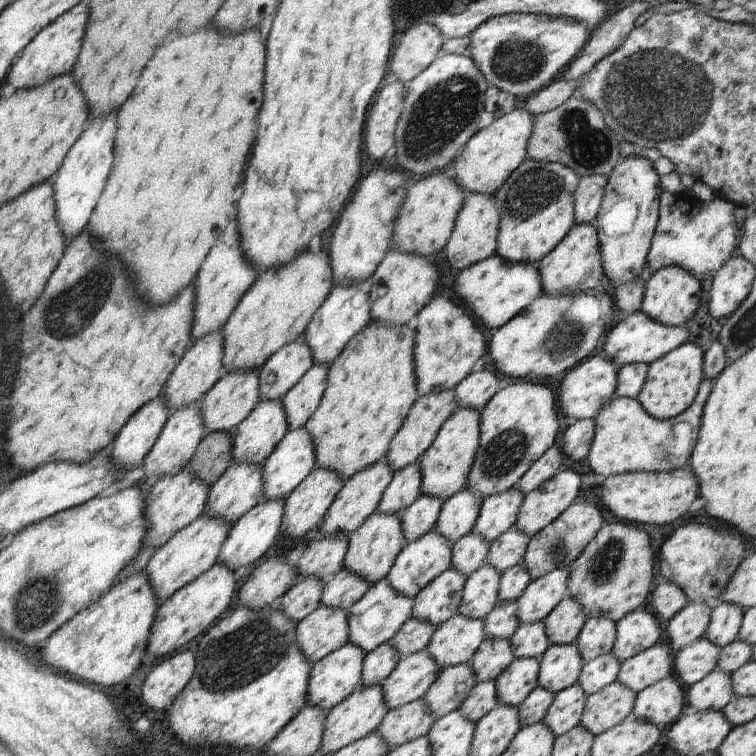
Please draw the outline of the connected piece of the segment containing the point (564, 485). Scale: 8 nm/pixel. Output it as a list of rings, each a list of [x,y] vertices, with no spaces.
[[[568,463],[542,486],[525,495],[515,526],[532,537],[578,500],[581,479]]]

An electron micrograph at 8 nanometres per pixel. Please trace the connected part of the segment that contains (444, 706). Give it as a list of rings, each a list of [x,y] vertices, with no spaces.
[[[470,663],[440,670],[438,679],[423,697],[428,713],[440,719],[459,710],[476,684]]]

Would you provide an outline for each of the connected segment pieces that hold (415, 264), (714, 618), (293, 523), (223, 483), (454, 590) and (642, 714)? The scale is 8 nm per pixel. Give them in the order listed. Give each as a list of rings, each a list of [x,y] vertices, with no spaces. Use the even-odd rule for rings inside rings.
[[[390,250],[368,282],[371,284],[368,295],[371,319],[386,327],[398,327],[407,325],[427,306],[429,299],[434,296],[438,274],[436,266],[428,264],[425,257]]]
[[[714,603],[705,638],[720,647],[731,644],[734,640],[737,640],[744,612],[738,604]]]
[[[314,468],[313,471],[284,498],[285,503],[283,506],[281,534],[292,536],[292,538],[300,538],[300,536],[304,536],[308,530],[312,530],[312,528],[320,522],[320,518],[328,512],[330,505],[334,502],[334,499],[344,484],[345,481],[335,472]]]
[[[250,463],[230,465],[209,488],[206,516],[211,519],[219,517],[226,524],[235,523],[262,501],[262,483],[261,466]]]
[[[454,568],[442,572],[413,599],[412,616],[438,627],[458,615],[466,579]]]
[[[674,676],[667,677],[636,693],[632,715],[663,730],[668,724],[679,720],[680,714],[686,713],[684,696],[680,681]]]

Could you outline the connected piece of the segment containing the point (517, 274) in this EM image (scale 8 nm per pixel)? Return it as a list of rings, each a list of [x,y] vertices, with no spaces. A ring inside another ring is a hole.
[[[496,254],[487,260],[463,269],[456,276],[454,292],[465,302],[488,329],[505,326],[516,314],[521,314],[543,294],[540,274],[534,264],[510,263]]]

